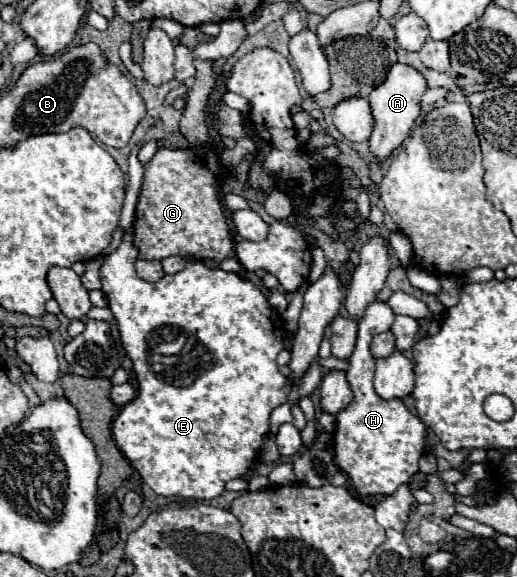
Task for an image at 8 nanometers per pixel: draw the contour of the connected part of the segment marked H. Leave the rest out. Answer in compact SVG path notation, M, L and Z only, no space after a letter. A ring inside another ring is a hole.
M376 299L366 307L366 315L358 323L358 343L350 357L350 369L346 371L354 399L336 415L334 459L362 497L392 495L418 471L418 459L424 453L426 425L412 415L400 399L384 401L372 387L374 357L370 353L370 341L374 335L388 331L394 317L394 311L390 311L390 305L384 301Z

